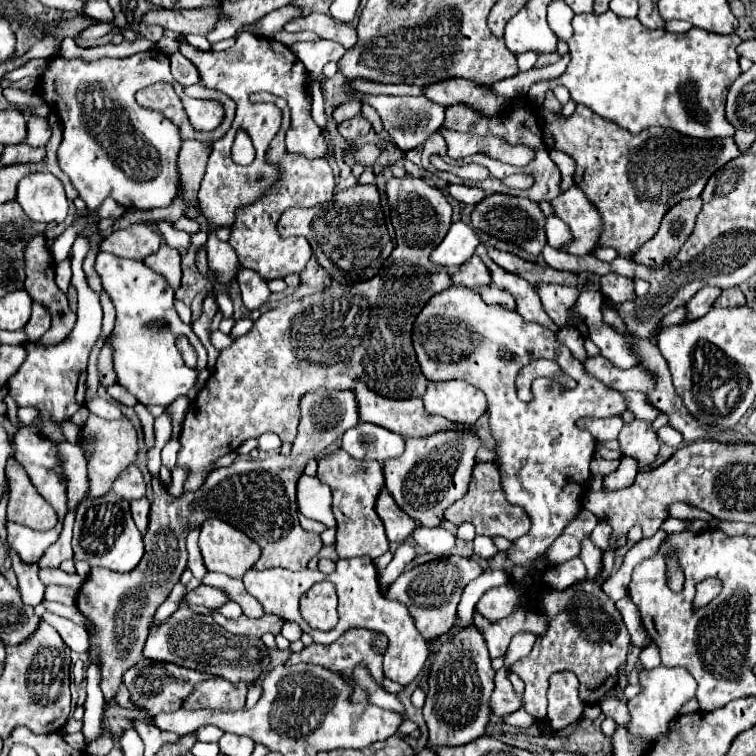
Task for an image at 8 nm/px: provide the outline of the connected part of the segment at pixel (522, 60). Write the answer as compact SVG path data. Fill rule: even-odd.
M533 51L517 56L517 64L520 72L525 72L532 69L538 59L538 54Z

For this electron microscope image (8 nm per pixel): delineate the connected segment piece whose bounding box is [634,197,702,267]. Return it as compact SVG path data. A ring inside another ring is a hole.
M700 197L684 199L678 205L674 205L664 215L658 233L636 251L634 261L640 265L648 265L648 267L652 267L654 261L658 261L656 265L662 265L668 255L676 253L684 245L684 241L694 229L694 221L700 209L702 209Z

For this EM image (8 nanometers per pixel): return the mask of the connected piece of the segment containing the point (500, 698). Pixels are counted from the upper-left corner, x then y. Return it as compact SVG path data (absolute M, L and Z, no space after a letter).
M502 667L496 673L496 691L492 693L492 713L502 717L502 715L512 713L516 709L520 709L520 699L516 697L514 687L506 677L506 669Z

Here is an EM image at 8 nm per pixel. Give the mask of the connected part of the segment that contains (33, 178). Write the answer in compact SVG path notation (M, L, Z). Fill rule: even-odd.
M30 173L18 183L16 201L32 221L62 223L68 213L64 185L52 173Z

